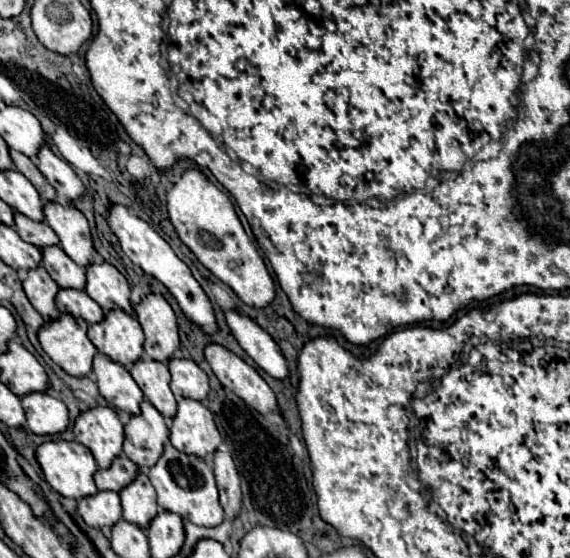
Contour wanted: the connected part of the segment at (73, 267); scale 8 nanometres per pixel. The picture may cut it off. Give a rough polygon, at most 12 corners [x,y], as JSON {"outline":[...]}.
{"outline":[[59,245],[41,249],[41,265],[59,287],[85,289],[85,271]]}

